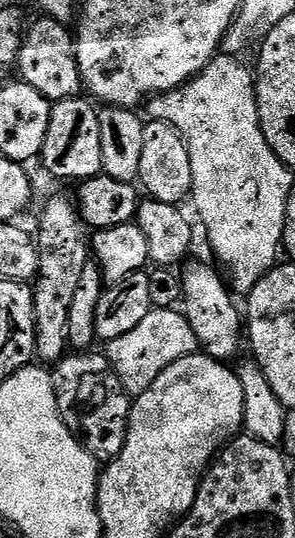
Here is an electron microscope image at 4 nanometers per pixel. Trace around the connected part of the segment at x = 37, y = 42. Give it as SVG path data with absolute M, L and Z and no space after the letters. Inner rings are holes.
M40 17L33 24L28 24L21 40L21 52L17 58L16 70L21 70L20 78L31 89L39 89L50 104L64 99L75 99L82 94L81 70L77 60L77 41L74 32L59 21Z

